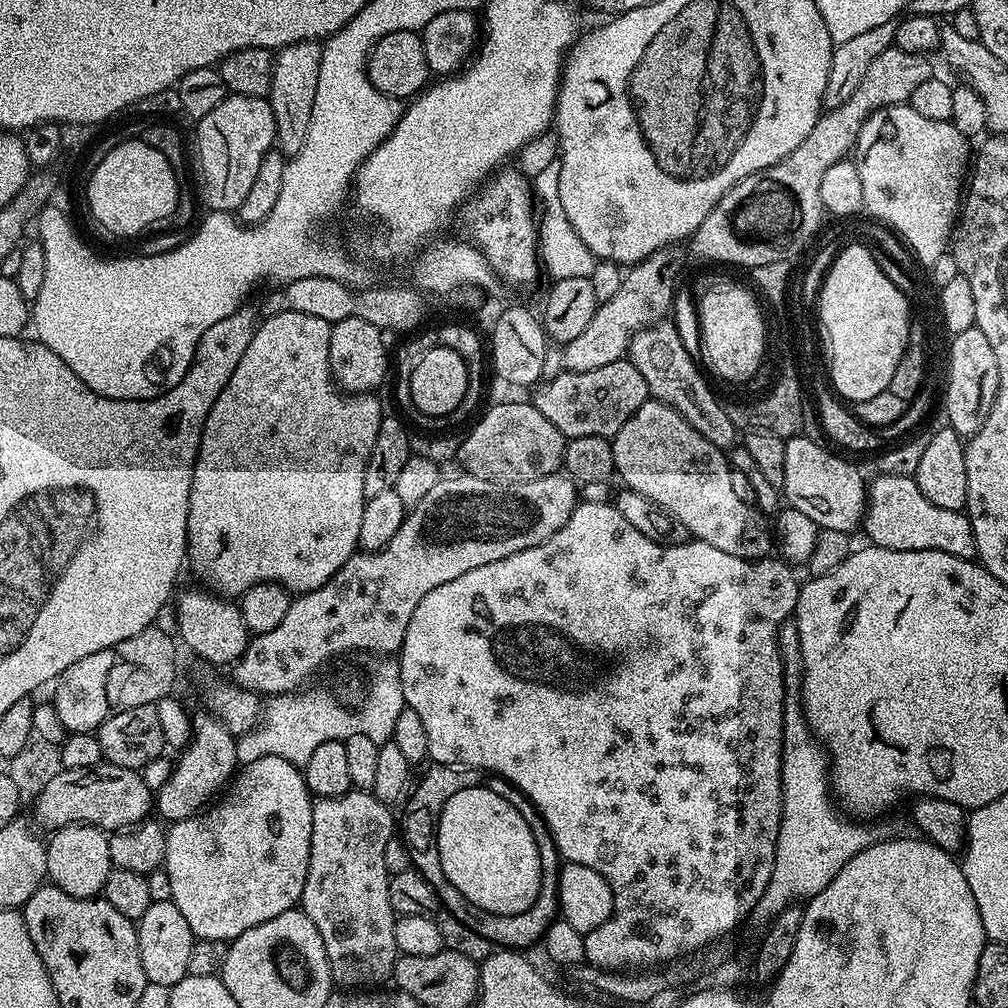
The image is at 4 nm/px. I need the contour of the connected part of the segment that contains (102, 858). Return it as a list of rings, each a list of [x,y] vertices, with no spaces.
[[[68,824],[55,829],[49,836],[52,837],[46,840],[47,879],[74,898],[99,897],[104,891],[106,878],[113,870],[109,833],[89,824]]]

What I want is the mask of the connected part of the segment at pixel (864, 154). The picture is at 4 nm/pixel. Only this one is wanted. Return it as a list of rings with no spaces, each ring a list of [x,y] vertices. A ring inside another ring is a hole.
[[[891,104],[885,108],[879,108],[874,114],[870,114],[868,121],[862,126],[862,130],[856,139],[854,149],[854,163],[859,170],[860,178],[864,181],[865,195],[868,198],[869,207],[872,207],[874,212],[885,216],[885,219],[892,220],[898,228],[904,229],[904,244],[910,249],[915,257],[917,265],[931,266],[934,262],[938,262],[938,258],[942,258],[942,254],[949,251],[950,241],[954,235],[954,229],[958,223],[958,213],[962,207],[962,193],[966,188],[966,173],[970,168],[970,152],[968,156],[969,137],[960,133],[951,120],[943,120],[942,122],[934,122],[934,118],[925,118],[923,114],[918,114],[918,110],[914,110],[911,104]]]

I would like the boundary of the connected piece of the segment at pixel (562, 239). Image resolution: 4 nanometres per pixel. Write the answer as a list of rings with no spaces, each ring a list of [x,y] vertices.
[[[559,159],[552,161],[531,181],[535,203],[538,205],[538,243],[540,246],[540,263],[543,271],[552,275],[553,281],[562,278],[591,278],[594,266],[598,263],[596,255],[578,238],[574,226],[570,226],[570,218],[566,218],[566,210],[562,210],[562,198],[558,198]]]

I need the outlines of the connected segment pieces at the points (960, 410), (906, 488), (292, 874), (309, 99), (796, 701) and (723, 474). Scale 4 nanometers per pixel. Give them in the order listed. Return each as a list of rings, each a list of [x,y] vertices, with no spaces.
[[[973,326],[970,330],[962,330],[951,337],[952,345],[948,348],[948,385],[944,388],[944,412],[948,415],[947,427],[952,428],[961,438],[970,438],[982,430],[982,422],[990,414],[990,406],[994,406],[994,398],[998,394],[998,358],[994,358],[994,350],[982,330]]]
[[[877,475],[876,481],[867,485],[867,508],[862,519],[862,531],[869,536],[871,543],[886,550],[942,550],[946,554],[954,554],[958,558],[973,559],[976,556],[974,530],[970,526],[967,515],[963,511],[946,510],[942,506],[934,506],[922,490],[918,490],[918,482],[910,476]]]
[[[267,756],[266,758],[258,758],[254,762],[243,765],[235,773],[234,779],[227,785],[223,795],[211,806],[205,807],[203,811],[195,816],[188,816],[184,820],[175,821],[167,829],[168,841],[166,842],[166,854],[164,855],[162,866],[170,874],[171,901],[178,906],[178,910],[182,910],[182,918],[186,918],[186,922],[190,922],[190,930],[193,937],[202,940],[231,942],[238,939],[246,930],[250,930],[262,922],[270,922],[270,918],[278,918],[278,914],[293,911],[299,905],[300,895],[306,886],[306,874],[308,873],[308,863],[310,862],[312,801],[313,797],[310,795],[304,781],[303,771],[297,765],[286,762],[286,758]]]
[[[303,40],[279,49],[272,61],[272,85],[266,99],[274,110],[275,147],[283,152],[285,157],[291,158],[298,150],[302,150],[302,142],[306,142],[310,113],[314,110],[314,94],[318,94],[321,58],[321,45],[314,40]]]
[[[789,618],[780,624],[776,641],[784,662],[784,733],[780,755],[782,814],[774,870],[770,882],[766,882],[766,890],[762,890],[762,898],[758,898],[750,913],[753,921],[761,922],[767,922],[782,909],[826,890],[826,886],[834,882],[838,870],[842,870],[854,854],[866,850],[874,842],[871,830],[864,825],[867,823],[841,814],[830,795],[830,760],[810,731],[802,711],[802,646],[795,619]]]
[[[650,398],[631,416],[626,426],[622,426],[622,430],[611,437],[611,441],[615,475],[624,479],[623,487],[650,498],[650,502],[674,514],[674,518],[678,518],[678,522],[686,526],[689,537],[710,542],[710,546],[723,550],[726,554],[734,554],[734,558],[762,560],[773,551],[774,532],[770,527],[769,517],[755,504],[747,504],[737,497],[730,482],[733,467],[729,457],[704,438],[677,409]]]

